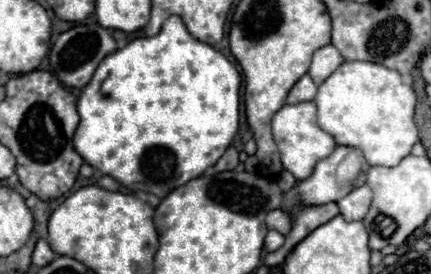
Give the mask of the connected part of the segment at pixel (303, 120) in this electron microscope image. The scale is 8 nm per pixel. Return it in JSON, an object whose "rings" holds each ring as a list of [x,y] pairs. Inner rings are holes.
{"rings":[[[298,103],[298,105],[284,105],[272,117],[272,135],[280,151],[280,159],[286,171],[290,171],[298,181],[312,175],[316,161],[322,161],[336,149],[336,141],[332,135],[322,131],[316,123],[316,105],[314,103]]]}

